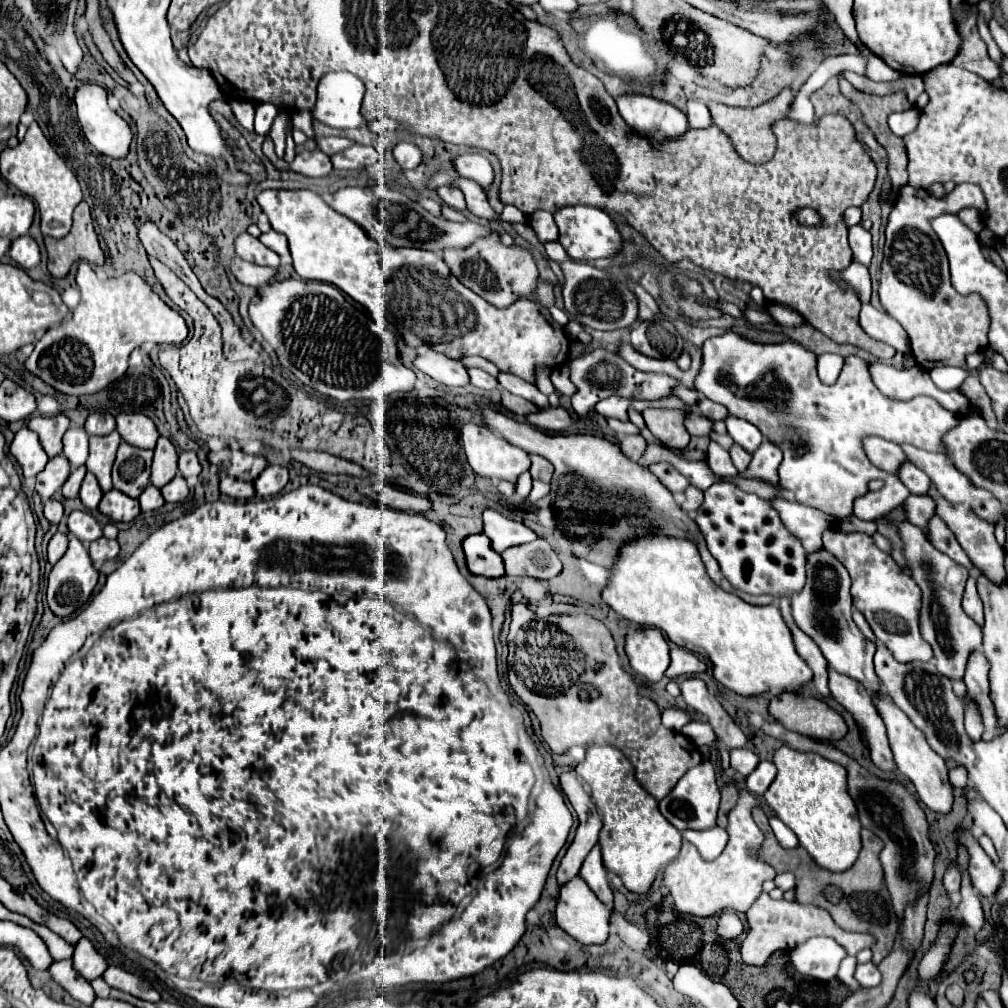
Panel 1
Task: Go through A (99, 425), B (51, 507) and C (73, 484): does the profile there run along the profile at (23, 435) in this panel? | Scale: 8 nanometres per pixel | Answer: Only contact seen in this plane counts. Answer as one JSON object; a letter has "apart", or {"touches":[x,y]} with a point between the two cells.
{"A":"apart","B":"apart","C":"apart"}

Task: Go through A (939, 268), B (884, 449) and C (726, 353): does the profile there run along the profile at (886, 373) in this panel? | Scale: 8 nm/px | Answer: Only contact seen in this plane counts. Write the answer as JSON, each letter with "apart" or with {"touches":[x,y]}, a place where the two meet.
{"A":{"touches":[924,368]},"B":"apart","C":{"touches":[880,389]}}

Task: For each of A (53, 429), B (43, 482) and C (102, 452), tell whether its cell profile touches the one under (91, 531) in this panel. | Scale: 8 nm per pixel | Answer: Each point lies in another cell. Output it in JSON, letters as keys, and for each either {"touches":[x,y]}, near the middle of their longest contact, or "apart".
{"A":"apart","B":"apart","C":"apart"}

